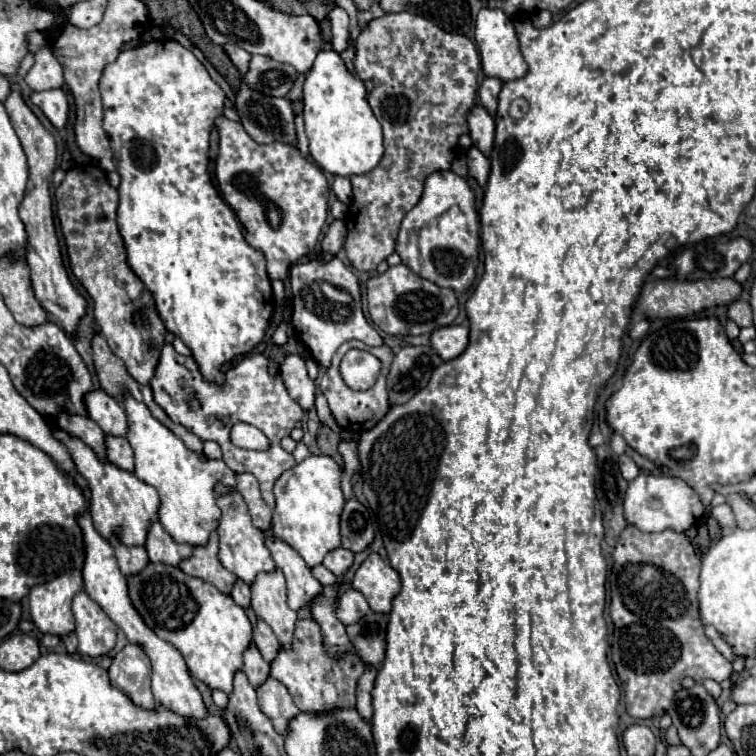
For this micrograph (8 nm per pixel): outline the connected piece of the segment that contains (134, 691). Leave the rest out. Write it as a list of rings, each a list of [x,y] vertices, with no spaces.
[[[125,645],[115,657],[109,667],[111,685],[121,689],[137,707],[147,711],[157,711],[157,703],[151,695],[149,687],[151,677],[151,663],[145,651],[139,645]]]

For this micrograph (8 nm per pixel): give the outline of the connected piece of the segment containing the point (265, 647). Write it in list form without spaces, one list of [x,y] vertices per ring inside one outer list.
[[[257,617],[257,623],[253,625],[253,641],[259,647],[259,651],[261,651],[265,661],[271,661],[277,655],[277,651],[279,651],[279,641],[277,641],[275,633],[259,617]]]

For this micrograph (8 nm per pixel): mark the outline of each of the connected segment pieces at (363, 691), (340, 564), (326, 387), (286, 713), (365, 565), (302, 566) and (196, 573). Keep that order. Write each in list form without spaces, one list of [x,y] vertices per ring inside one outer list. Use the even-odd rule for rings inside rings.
[[[365,665],[365,673],[359,679],[357,685],[357,711],[361,713],[363,719],[371,719],[373,715],[373,707],[371,707],[371,687],[377,675],[377,667]]]
[[[337,547],[335,551],[329,551],[323,559],[323,565],[337,577],[343,577],[345,571],[351,567],[353,563],[353,553],[343,549],[343,547]]]
[[[347,341],[347,343],[343,343],[343,345],[337,349],[337,353],[335,353],[335,357],[333,357],[333,361],[331,361],[331,367],[327,369],[327,373],[323,375],[323,379],[321,379],[321,383],[319,383],[319,389],[321,389],[323,395],[327,397],[329,407],[331,407],[331,413],[333,413],[333,417],[335,417],[335,421],[337,421],[337,425],[339,425],[341,429],[351,431],[351,433],[363,433],[363,431],[375,427],[375,423],[389,411],[387,391],[385,391],[385,377],[387,377],[387,373],[389,373],[391,361],[393,361],[393,351],[391,351],[387,345],[381,345],[381,347],[367,347],[367,345],[361,343],[361,341]],[[347,349],[369,351],[371,355],[375,355],[375,357],[383,363],[381,375],[379,375],[379,379],[377,379],[377,385],[373,385],[373,387],[367,389],[367,391],[353,391],[353,389],[349,389],[349,387],[345,385],[345,381],[343,381],[341,375],[339,375],[339,361],[341,361],[341,357],[345,355]]]
[[[267,677],[257,687],[257,695],[259,695],[259,707],[261,707],[261,711],[273,721],[275,729],[281,735],[285,735],[287,721],[299,713],[299,709],[295,707],[295,703],[293,703],[287,687],[283,687],[277,679]]]
[[[369,553],[353,577],[353,587],[361,591],[373,611],[389,613],[391,601],[401,589],[399,573],[379,557],[379,553]]]
[[[265,531],[265,543],[277,567],[283,569],[287,579],[287,605],[297,611],[305,607],[319,591],[321,583],[311,575],[311,569],[303,557],[287,543],[277,539],[271,531]]]
[[[213,531],[211,539],[207,541],[207,547],[193,547],[191,559],[183,559],[179,567],[183,573],[209,581],[219,591],[229,593],[235,583],[235,575],[231,575],[231,571],[227,571],[221,565],[221,561],[217,559],[217,551],[219,551],[219,537]]]

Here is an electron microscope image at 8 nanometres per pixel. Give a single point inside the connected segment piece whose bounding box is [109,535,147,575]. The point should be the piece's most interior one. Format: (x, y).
(131, 560)

